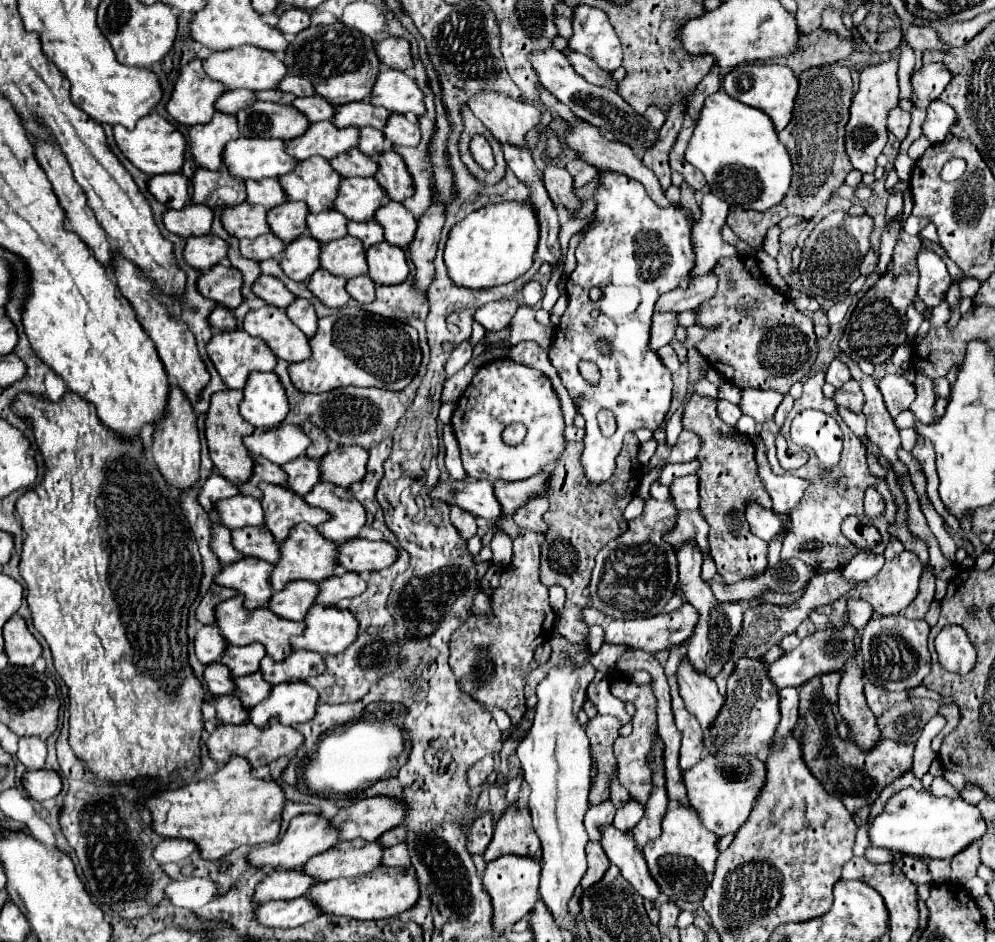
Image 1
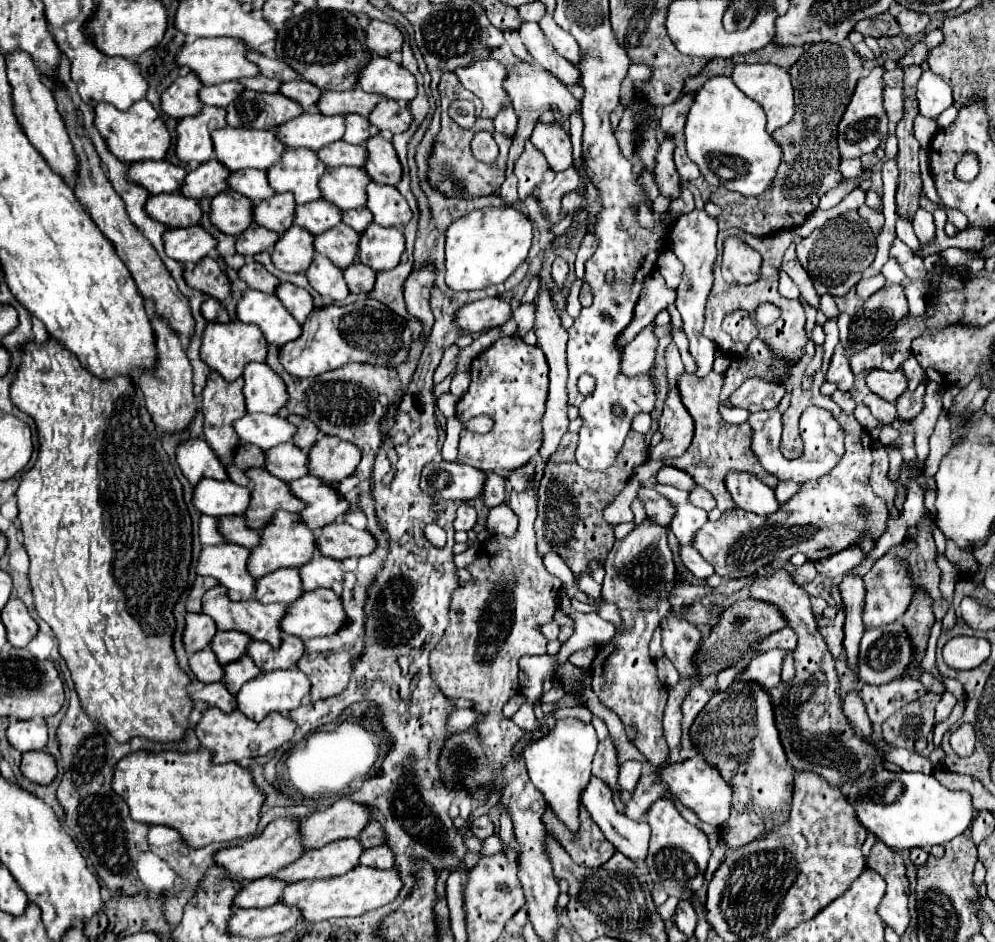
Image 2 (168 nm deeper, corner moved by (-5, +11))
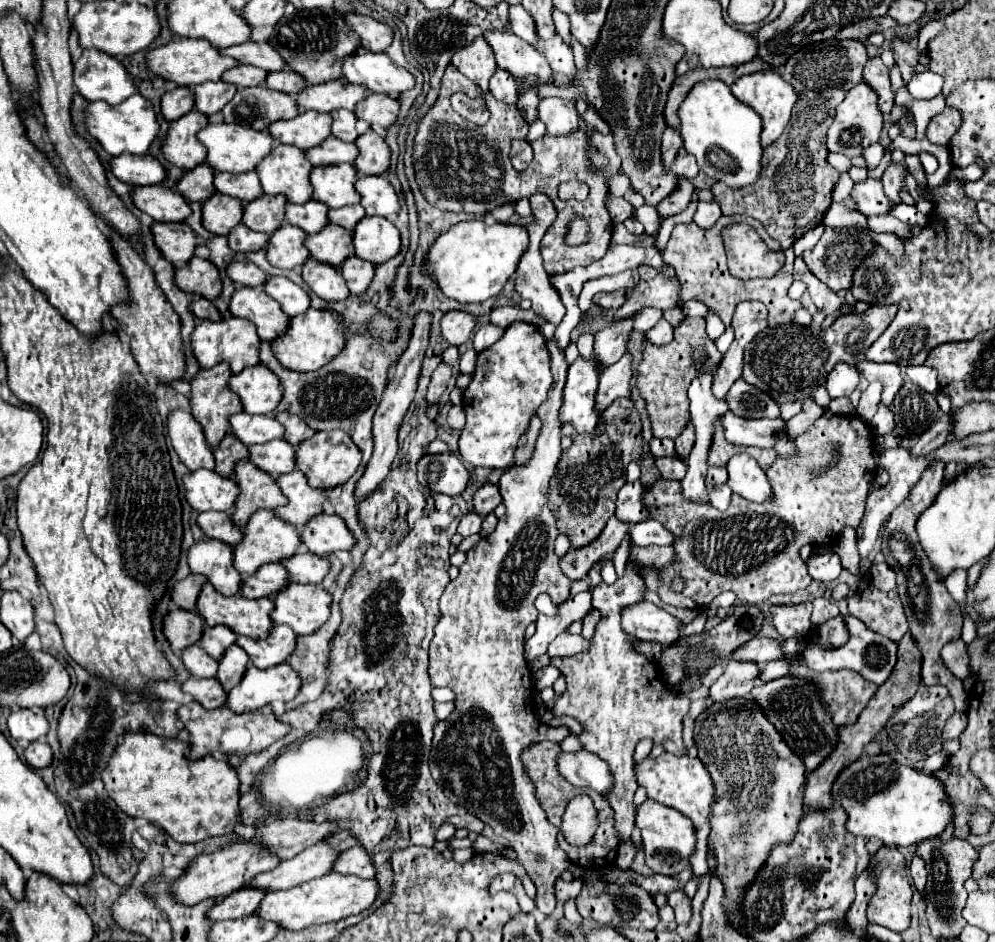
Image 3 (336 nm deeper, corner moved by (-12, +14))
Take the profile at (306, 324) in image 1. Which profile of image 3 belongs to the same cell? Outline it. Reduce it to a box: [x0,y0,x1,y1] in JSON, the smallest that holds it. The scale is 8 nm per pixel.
[265,276,311,318]

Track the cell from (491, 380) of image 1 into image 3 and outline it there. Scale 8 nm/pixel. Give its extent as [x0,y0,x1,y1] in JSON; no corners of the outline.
[459,322,551,468]

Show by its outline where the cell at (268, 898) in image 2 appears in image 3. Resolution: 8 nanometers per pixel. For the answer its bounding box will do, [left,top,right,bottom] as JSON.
[207,888,265,922]

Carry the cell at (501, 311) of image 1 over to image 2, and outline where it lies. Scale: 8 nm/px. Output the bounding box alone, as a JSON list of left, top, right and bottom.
[454,299,510,333]

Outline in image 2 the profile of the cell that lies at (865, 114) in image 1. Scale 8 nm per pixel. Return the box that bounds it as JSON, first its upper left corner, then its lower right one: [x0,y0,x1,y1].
[836,67,888,159]

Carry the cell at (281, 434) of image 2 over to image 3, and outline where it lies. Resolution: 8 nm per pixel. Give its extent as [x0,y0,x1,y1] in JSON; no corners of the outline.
[229,412,285,444]

